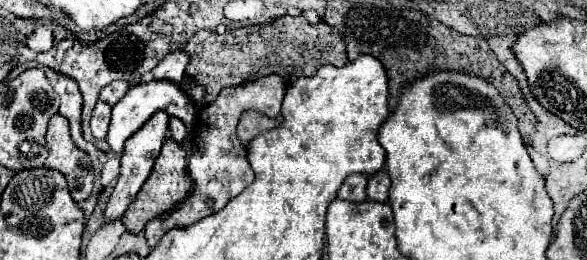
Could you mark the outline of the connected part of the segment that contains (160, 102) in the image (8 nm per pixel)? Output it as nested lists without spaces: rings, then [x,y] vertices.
[[[150,80],[150,82],[142,82],[142,84],[136,84],[132,86],[122,100],[118,100],[114,106],[112,106],[112,122],[110,122],[110,130],[108,130],[108,144],[114,152],[122,152],[124,148],[124,142],[136,132],[140,130],[154,112],[158,110],[166,110],[170,116],[176,116],[180,118],[186,126],[192,126],[194,124],[194,118],[196,118],[196,108],[194,104],[190,102],[190,98],[182,92],[182,88],[170,80]]]

